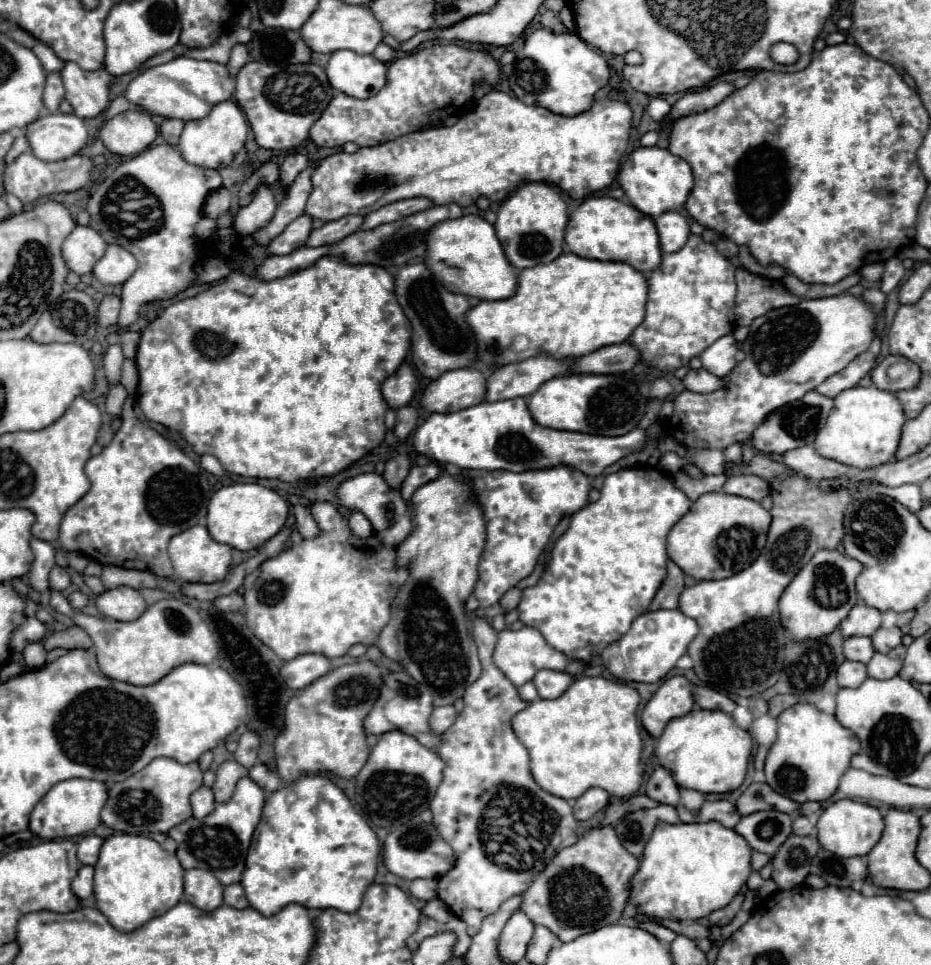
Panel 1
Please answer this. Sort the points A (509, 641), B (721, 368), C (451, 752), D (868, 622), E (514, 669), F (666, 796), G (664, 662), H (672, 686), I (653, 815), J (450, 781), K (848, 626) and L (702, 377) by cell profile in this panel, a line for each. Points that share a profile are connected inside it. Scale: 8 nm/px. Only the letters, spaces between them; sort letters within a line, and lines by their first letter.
A E
B
C J
D K
F
G
H
I
L

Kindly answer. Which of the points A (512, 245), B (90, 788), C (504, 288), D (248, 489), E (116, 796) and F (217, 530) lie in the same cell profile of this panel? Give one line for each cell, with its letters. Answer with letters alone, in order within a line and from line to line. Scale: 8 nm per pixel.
A
B
C
D F
E

